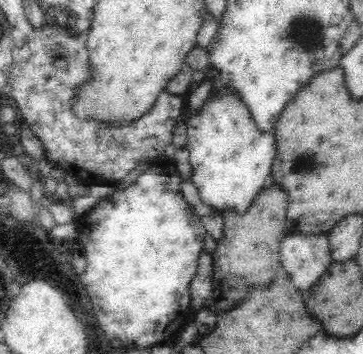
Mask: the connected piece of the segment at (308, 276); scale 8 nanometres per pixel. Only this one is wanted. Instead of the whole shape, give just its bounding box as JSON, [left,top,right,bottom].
[279,235,332,296]

